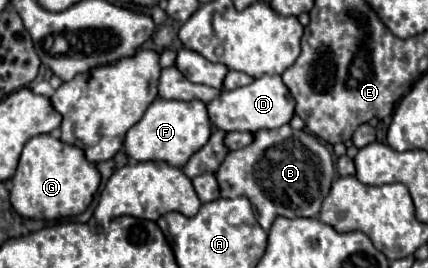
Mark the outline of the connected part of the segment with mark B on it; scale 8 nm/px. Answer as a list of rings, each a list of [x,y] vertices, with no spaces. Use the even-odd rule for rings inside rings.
[[[290,125],[278,127],[278,129],[262,129],[254,133],[254,143],[240,149],[230,151],[220,169],[216,171],[216,179],[220,183],[222,197],[248,197],[250,203],[256,209],[258,223],[264,231],[270,229],[272,221],[276,217],[316,217],[320,213],[320,205],[324,197],[330,191],[330,185],[334,181],[334,163],[328,153],[328,149],[310,133],[296,131]]]

